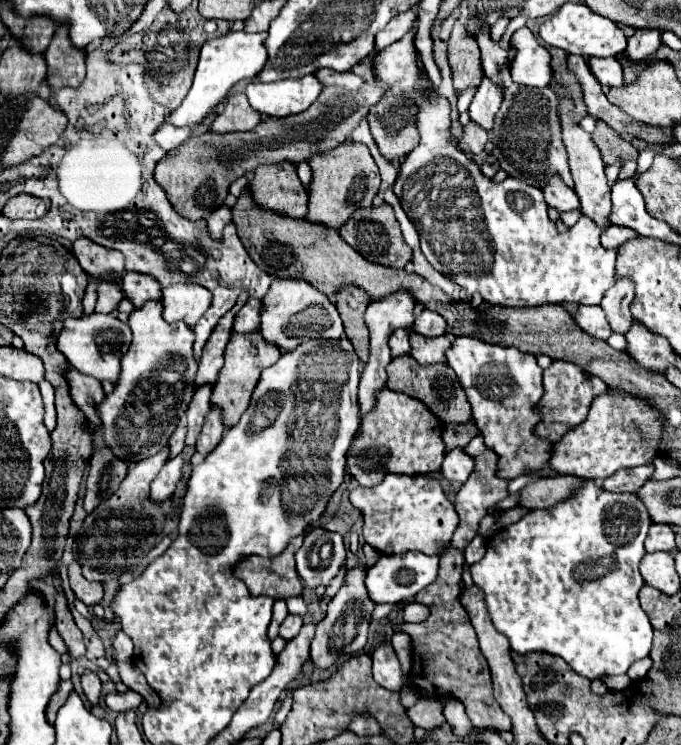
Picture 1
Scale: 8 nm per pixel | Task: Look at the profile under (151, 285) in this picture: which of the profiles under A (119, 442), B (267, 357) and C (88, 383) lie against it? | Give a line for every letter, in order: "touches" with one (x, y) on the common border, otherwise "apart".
A: touches (145, 302)
B: apart
C: apart

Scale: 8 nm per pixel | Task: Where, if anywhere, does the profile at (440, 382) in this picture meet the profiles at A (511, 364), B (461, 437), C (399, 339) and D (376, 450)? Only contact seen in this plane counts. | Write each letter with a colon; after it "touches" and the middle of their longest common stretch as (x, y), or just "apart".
A: touches (461, 388)
B: touches (457, 423)
C: touches (401, 355)
D: touches (419, 401)

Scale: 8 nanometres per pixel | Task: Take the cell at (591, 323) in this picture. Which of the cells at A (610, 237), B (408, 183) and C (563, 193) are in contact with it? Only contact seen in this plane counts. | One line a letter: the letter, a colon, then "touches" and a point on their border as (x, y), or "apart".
A: apart
B: touches (589, 305)
C: apart

